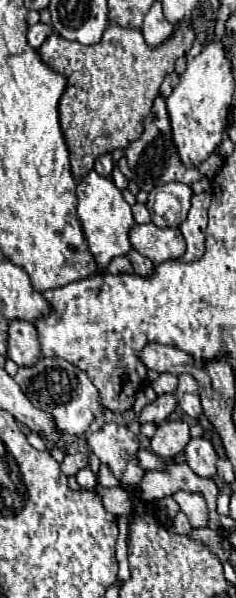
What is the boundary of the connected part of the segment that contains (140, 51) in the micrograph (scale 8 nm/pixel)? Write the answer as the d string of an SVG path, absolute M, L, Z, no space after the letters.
M187 18L177 24L171 38L155 48L145 42L139 30L117 24L107 26L99 44L83 46L61 38L57 32L41 44L39 56L43 62L67 76L67 88L59 102L59 120L69 148L71 174L77 180L93 170L93 162L101 154L127 148L129 142L143 134L145 118L151 114L153 98L157 98L163 78L173 72L177 58L189 54L195 38L193 18Z

